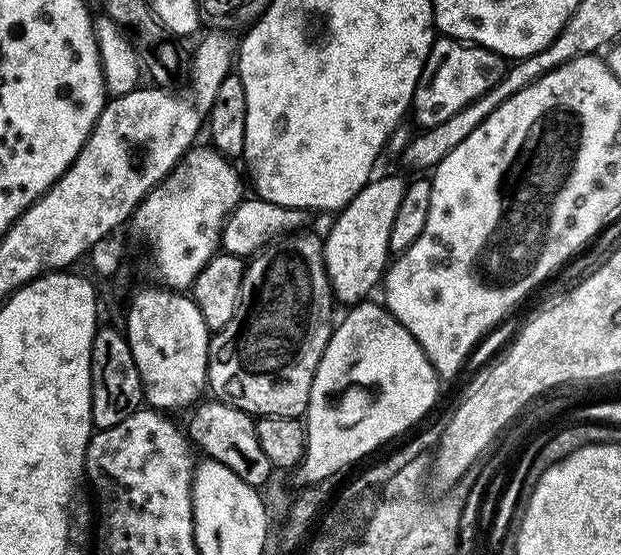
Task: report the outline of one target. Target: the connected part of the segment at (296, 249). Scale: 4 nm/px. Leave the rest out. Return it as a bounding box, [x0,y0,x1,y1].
[208,230,334,418]

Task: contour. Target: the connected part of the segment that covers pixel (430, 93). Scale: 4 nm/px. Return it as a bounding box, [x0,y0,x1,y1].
[410,36,505,129]

